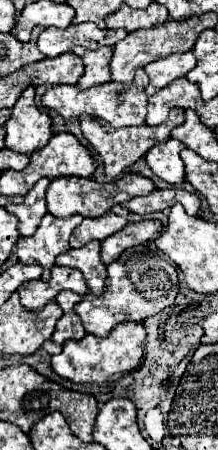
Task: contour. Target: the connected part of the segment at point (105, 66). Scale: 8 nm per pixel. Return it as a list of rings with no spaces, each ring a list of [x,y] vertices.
[[[77,46],[73,50],[85,64],[85,72],[79,78],[77,86],[79,88],[91,88],[97,84],[105,84],[111,80],[111,72],[109,72],[109,60],[113,56],[113,50],[109,46],[103,46],[99,50],[87,50],[83,46]]]

